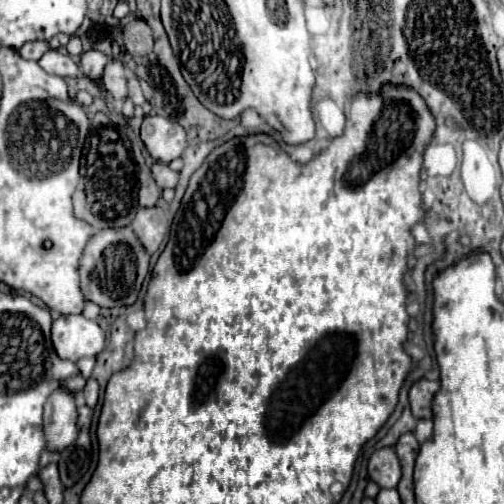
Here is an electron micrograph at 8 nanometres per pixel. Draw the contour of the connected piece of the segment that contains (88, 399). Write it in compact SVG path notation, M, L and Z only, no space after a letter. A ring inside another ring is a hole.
M91 377L87 379L87 385L83 387L83 397L85 397L85 403L89 407L95 407L97 405L97 397L99 397L99 383Z

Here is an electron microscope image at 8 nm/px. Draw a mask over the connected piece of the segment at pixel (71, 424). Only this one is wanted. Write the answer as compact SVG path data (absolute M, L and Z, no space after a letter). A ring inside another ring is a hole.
M65 389L53 393L45 403L43 433L49 451L63 451L77 439L75 395Z

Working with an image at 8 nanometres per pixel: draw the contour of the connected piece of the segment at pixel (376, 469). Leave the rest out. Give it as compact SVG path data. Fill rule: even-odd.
M385 447L371 455L369 459L369 477L379 487L397 487L401 479L401 465L395 449Z

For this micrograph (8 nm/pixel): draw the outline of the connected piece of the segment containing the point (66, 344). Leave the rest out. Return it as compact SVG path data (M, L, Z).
M61 315L51 327L53 347L61 359L97 357L105 347L105 331L83 315Z

